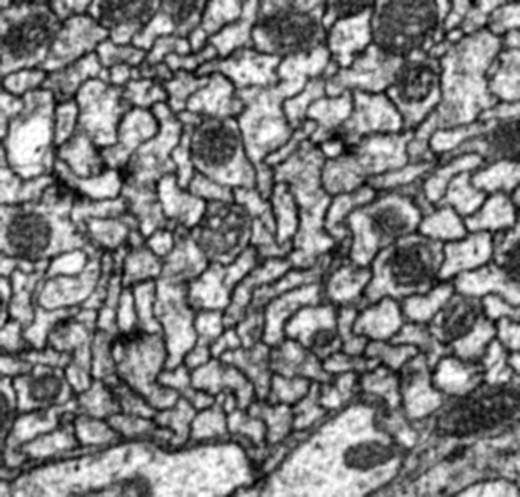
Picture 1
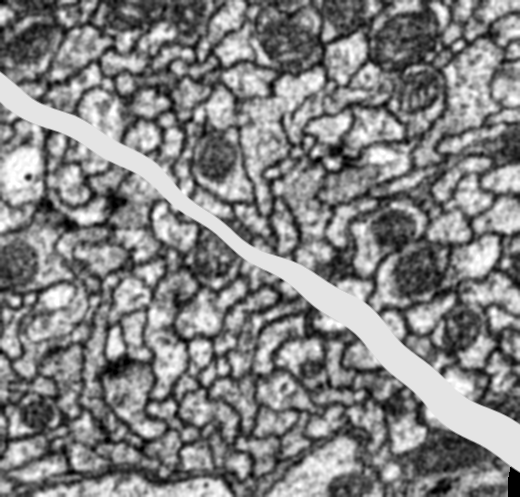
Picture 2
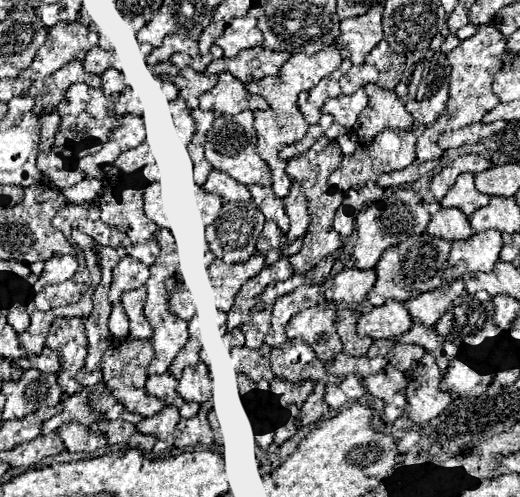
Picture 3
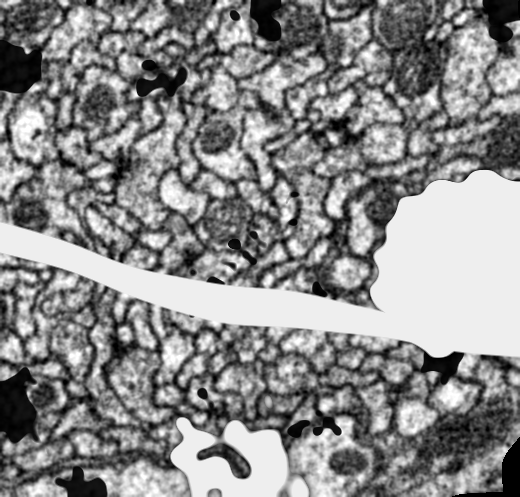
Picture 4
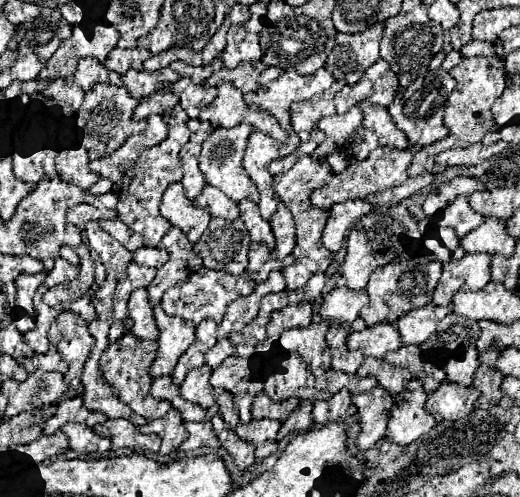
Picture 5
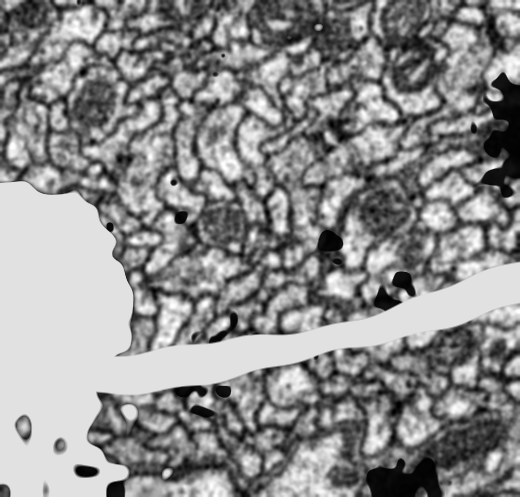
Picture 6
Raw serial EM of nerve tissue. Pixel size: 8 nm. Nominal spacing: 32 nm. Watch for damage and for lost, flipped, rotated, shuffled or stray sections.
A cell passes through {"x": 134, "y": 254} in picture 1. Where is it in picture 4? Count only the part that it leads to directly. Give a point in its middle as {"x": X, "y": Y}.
{"x": 140, "y": 259}

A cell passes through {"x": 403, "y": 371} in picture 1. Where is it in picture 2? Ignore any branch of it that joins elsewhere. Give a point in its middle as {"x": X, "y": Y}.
{"x": 405, "y": 434}

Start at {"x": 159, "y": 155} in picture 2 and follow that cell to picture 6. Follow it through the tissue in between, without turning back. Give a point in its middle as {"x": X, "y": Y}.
{"x": 151, "y": 153}

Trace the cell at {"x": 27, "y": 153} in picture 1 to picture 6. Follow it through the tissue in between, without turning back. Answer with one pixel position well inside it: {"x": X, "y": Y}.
{"x": 28, "y": 131}

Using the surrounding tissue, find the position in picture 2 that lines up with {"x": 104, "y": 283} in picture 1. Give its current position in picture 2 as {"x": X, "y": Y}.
{"x": 92, "y": 314}

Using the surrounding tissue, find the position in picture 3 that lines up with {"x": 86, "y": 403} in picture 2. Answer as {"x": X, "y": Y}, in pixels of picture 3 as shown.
{"x": 87, "y": 378}

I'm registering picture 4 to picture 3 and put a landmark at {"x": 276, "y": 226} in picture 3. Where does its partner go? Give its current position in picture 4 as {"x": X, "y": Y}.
{"x": 266, "y": 214}

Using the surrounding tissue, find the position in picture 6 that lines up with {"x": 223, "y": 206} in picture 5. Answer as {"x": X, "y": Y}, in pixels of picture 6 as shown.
{"x": 218, "y": 188}

